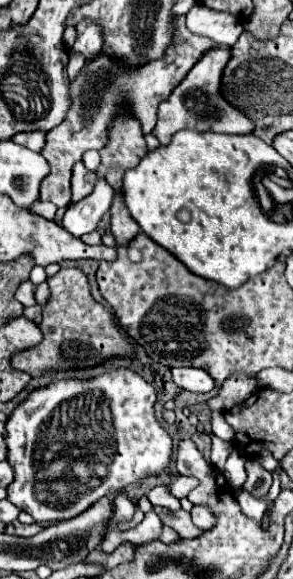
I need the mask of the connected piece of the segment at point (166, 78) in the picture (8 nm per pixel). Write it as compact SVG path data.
M173 16L173 38L171 46L165 50L163 58L151 60L141 66L127 66L127 62L99 52L97 58L85 62L79 76L69 82L71 90L71 110L67 118L55 130L47 132L47 142L41 154L47 158L51 172L43 178L39 188L39 200L49 200L63 208L71 200L71 166L81 160L85 150L101 150L109 142L109 126L121 114L127 112L131 118L141 122L143 134L153 132L157 122L157 106L165 100L171 90L185 78L191 66L203 56L205 50L217 46L209 38L197 36L185 28L183 16Z

